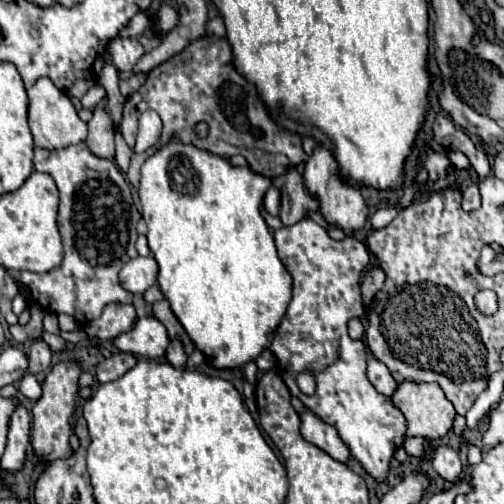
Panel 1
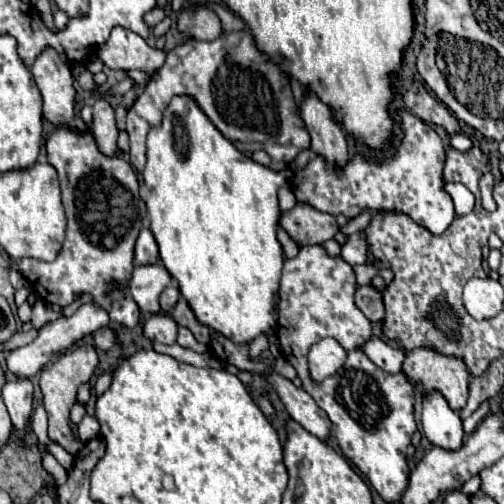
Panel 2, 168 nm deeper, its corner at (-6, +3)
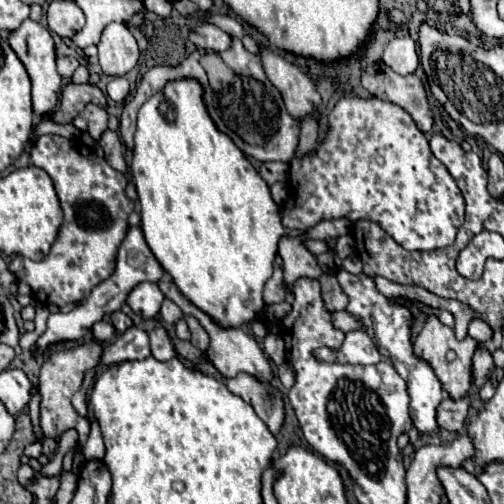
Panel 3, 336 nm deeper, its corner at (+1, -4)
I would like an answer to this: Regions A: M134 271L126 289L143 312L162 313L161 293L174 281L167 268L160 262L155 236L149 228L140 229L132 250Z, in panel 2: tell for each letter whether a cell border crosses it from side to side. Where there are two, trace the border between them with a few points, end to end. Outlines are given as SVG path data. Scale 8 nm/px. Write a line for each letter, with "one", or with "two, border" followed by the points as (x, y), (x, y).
A: two, border (160, 262), (143, 264), (140, 267), (134, 268)

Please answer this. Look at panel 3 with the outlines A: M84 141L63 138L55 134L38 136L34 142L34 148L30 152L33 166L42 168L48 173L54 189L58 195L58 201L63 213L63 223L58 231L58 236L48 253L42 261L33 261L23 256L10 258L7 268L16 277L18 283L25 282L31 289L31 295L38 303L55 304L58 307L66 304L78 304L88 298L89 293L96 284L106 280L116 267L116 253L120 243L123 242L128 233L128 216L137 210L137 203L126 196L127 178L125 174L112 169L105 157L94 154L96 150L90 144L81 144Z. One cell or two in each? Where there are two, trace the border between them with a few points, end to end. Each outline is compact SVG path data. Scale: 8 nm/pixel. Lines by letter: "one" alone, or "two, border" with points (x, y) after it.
A: one

